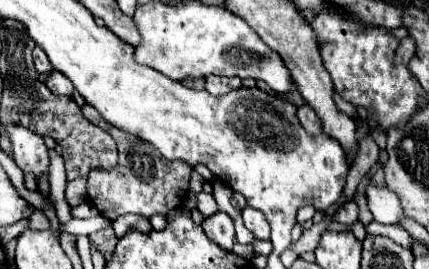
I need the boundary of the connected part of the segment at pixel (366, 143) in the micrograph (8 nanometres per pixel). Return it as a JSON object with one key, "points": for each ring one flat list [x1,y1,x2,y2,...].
{"points":[[365,135,359,141,359,153,350,167,343,190,345,202,354,198,357,187,369,169,377,162,380,149,374,140]]}

